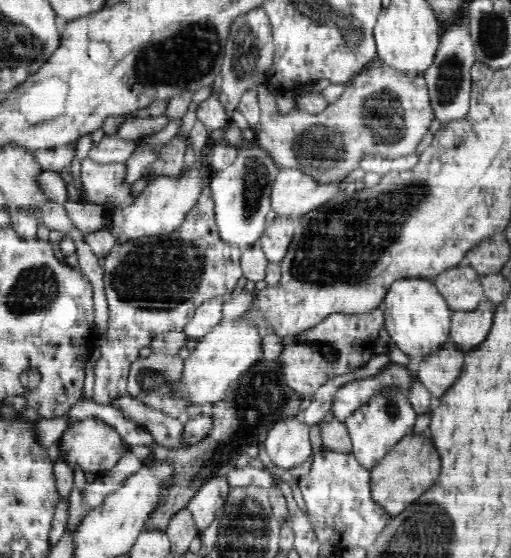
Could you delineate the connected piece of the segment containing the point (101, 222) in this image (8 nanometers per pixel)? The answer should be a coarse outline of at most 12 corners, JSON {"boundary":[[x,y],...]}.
{"boundary":[[69,199],[63,205],[83,233],[105,228],[109,211]]}

